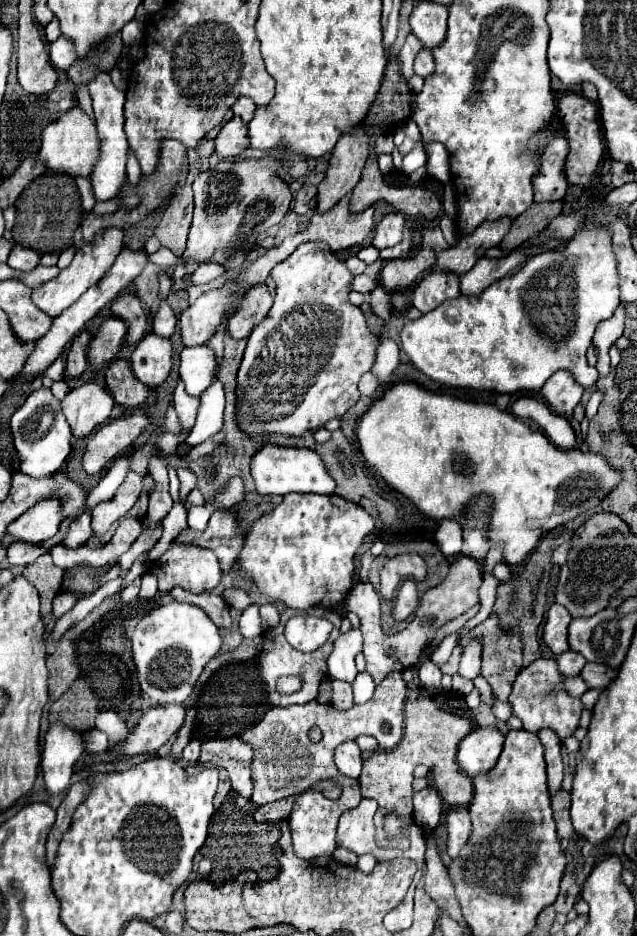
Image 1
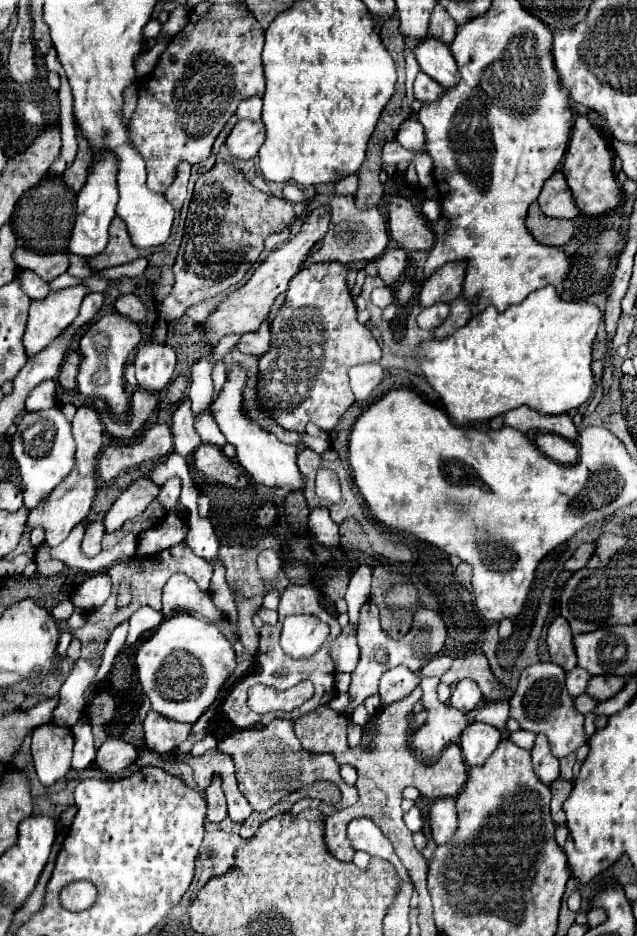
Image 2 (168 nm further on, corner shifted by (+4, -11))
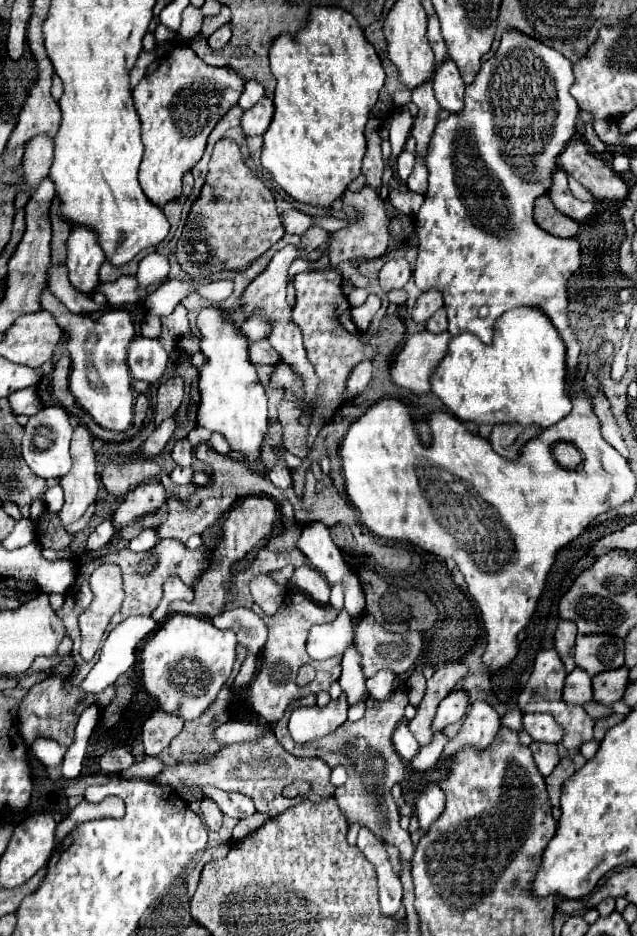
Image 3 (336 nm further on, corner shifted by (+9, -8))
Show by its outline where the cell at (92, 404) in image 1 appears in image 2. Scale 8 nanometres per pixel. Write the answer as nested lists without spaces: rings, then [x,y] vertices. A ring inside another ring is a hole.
[[[82,404],[76,414],[74,414],[74,420],[72,420],[72,436],[76,440],[76,458],[74,458],[74,468],[72,468],[72,474],[68,474],[68,478],[56,486],[56,490],[52,490],[48,494],[46,500],[38,502],[38,506],[30,512],[28,516],[28,528],[38,528],[42,526],[44,528],[44,542],[48,546],[58,546],[62,544],[70,530],[80,524],[90,506],[92,506],[92,498],[96,494],[96,458],[98,458],[98,452],[102,450],[102,434],[104,434],[104,426],[100,422],[100,414],[96,414],[94,406],[88,406],[88,404]]]

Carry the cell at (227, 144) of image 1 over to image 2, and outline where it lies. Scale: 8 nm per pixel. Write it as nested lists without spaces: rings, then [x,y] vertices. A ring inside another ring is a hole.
[[[240,120],[232,132],[226,138],[226,148],[230,150],[230,156],[238,160],[250,160],[258,154],[258,148],[264,142],[264,124]]]

